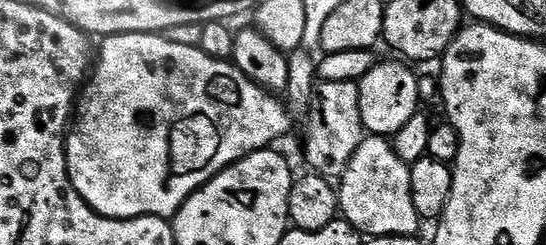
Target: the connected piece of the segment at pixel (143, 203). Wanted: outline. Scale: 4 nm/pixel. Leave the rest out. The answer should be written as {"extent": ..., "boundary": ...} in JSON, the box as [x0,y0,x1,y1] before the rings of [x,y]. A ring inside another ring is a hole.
{"extent":[65,32,291,220],"boundary":[[[120,32],[114,36],[106,36],[100,41],[99,55],[95,67],[84,85],[75,108],[75,123],[65,141],[65,157],[69,167],[69,181],[75,190],[83,197],[100,216],[109,216],[113,220],[130,220],[136,216],[176,216],[181,205],[188,196],[202,188],[207,181],[251,152],[265,150],[270,147],[272,140],[277,140],[289,128],[291,112],[284,103],[281,104],[276,95],[270,94],[256,84],[251,78],[244,76],[237,65],[227,60],[216,60],[205,53],[200,46],[193,48],[189,44],[176,44],[168,40],[168,35],[156,32]]]}

